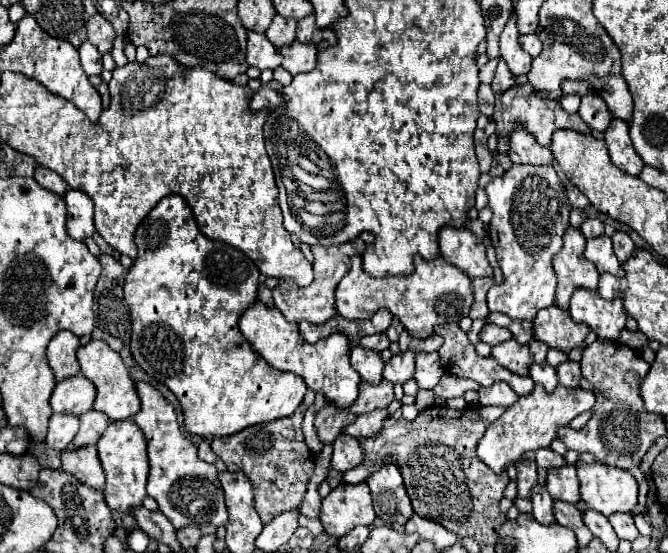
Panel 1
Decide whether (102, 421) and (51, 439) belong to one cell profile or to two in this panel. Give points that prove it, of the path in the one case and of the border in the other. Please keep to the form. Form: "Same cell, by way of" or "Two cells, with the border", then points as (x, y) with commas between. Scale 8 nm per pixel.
Two cells, with the border (67, 449), (67, 447), (70, 445), (70, 442), (73, 442), (74, 436), (76, 436), (76, 434), (78, 433), (79, 417)

